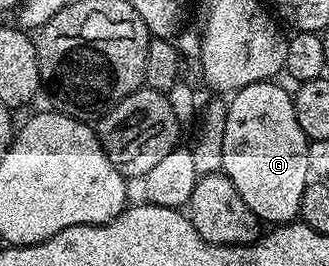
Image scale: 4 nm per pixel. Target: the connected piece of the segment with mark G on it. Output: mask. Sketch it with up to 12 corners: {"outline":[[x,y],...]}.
{"outline":[[274,79],[227,105],[222,173],[267,226],[298,217],[309,139]]}

